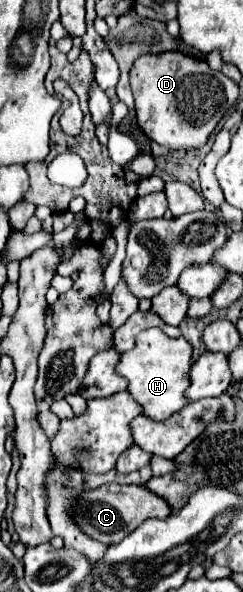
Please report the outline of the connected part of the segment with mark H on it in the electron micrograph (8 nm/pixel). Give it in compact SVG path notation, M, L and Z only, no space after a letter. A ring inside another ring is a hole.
M155 327L137 335L137 345L131 351L121 353L115 371L129 381L127 391L141 405L145 417L153 421L163 421L187 405L185 391L189 387L191 353L193 347L183 337L171 339Z

